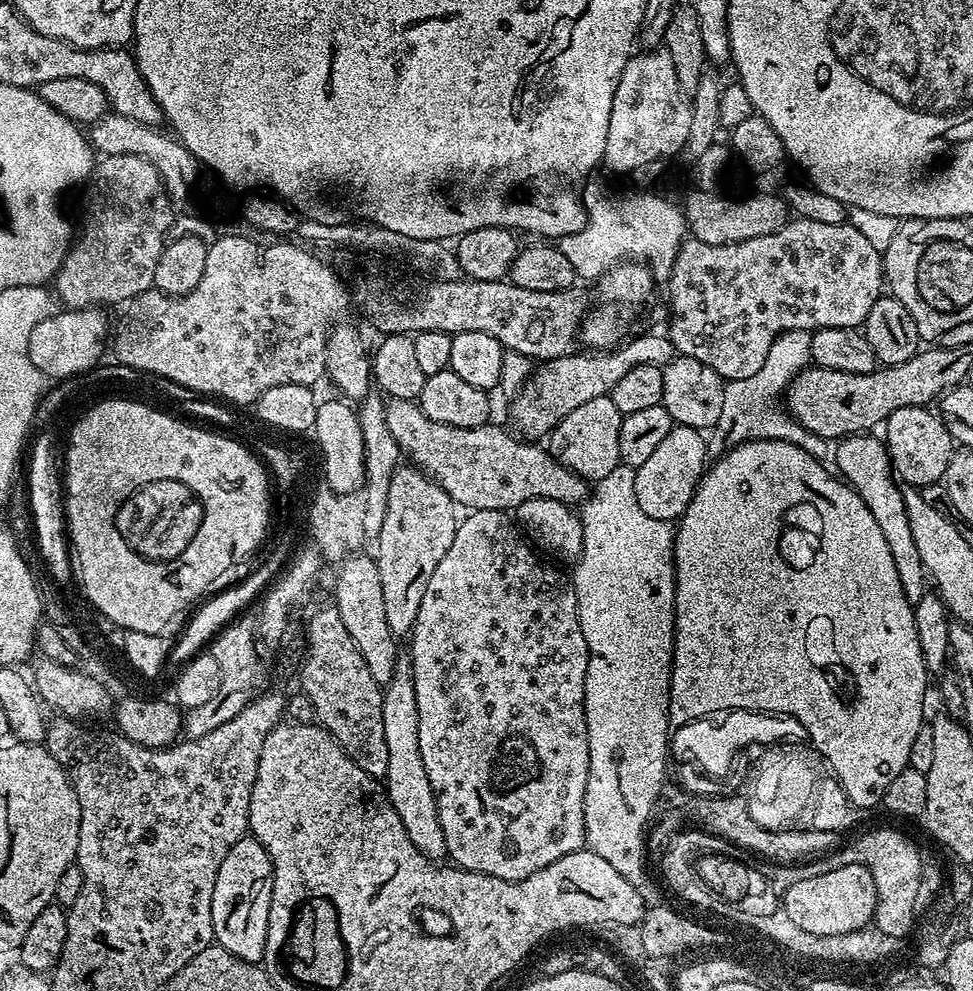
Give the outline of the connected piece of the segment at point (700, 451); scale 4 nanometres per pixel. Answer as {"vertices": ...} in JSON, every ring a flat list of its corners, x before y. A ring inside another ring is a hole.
{"vertices":[[685,424,673,425,671,432,662,438,649,460,634,470,634,496,638,506,650,518,668,523,677,521,685,512,703,476,708,457,705,436,699,429]]}

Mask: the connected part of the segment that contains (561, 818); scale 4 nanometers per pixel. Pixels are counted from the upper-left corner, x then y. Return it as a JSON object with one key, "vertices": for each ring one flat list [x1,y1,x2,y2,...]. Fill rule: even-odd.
{"vertices":[[472,510,465,516,468,517,465,520,463,517,456,525,450,550,446,550,442,562,438,562,430,583,426,585,426,595,422,597,422,606,418,606,418,618,410,633,414,694,418,698,418,746,422,749,422,763,426,766,426,774,434,790,442,834,446,834,447,859,467,872,490,874,503,880,521,880,550,866,550,862,558,862,558,858,566,858,566,854,574,854,586,844,584,791,590,774,590,746,584,713,584,683,588,651,586,638,582,638,571,579,539,560,541,557,508,512]]}

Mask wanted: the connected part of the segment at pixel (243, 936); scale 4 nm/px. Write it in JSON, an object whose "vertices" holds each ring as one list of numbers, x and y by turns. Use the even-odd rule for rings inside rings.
{"vertices":[[243,836,222,858,218,878,214,878,212,903,212,935,221,948,230,950,242,962,260,964,266,950,266,930,270,922,272,897,272,863,255,836]]}

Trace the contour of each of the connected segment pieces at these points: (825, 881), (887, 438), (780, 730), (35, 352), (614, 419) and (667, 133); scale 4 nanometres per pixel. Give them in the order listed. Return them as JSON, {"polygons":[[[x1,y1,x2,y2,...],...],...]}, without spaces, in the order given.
{"polygons":[[[857,864,838,866,838,870,829,870,826,874,794,882,790,890,782,893,783,915,810,938,816,935,848,934,869,927,873,923,875,908,874,878,870,878,870,870,866,870,866,866]],[[906,406,902,410,894,410,894,414,890,414,890,418,882,425,882,439,888,446,892,471,905,485,917,490,922,490,928,484,943,481,954,447,947,423,939,415,936,417,932,410,928,406,922,408]],[[732,711,725,713,718,721,708,718,692,720,690,723,677,725,670,736,669,753,679,763,694,763,703,773,711,777,727,772,738,752,748,746,760,748,783,743,784,741,802,742,807,739,807,732,796,719,776,716,766,712]],[[70,308,57,310,50,318,38,322,30,334,30,362,49,381,59,382,74,376,91,373,101,363,100,355,106,352,106,341,110,336,110,324,104,317,105,309]],[[611,395,582,402,578,410,570,410,570,414,566,414,566,418,562,418,562,422,558,422,558,426,552,429,552,457,583,480,595,482,606,478,606,474,610,474,610,470,621,463,618,454,618,430,623,421,624,417,620,415,618,406,614,406]],[[667,50,642,51,629,56,622,78,618,78,614,106,610,106,610,130,606,130,603,163,623,174,629,174,646,162,675,157,690,131,692,105,678,82,674,58]]]}

